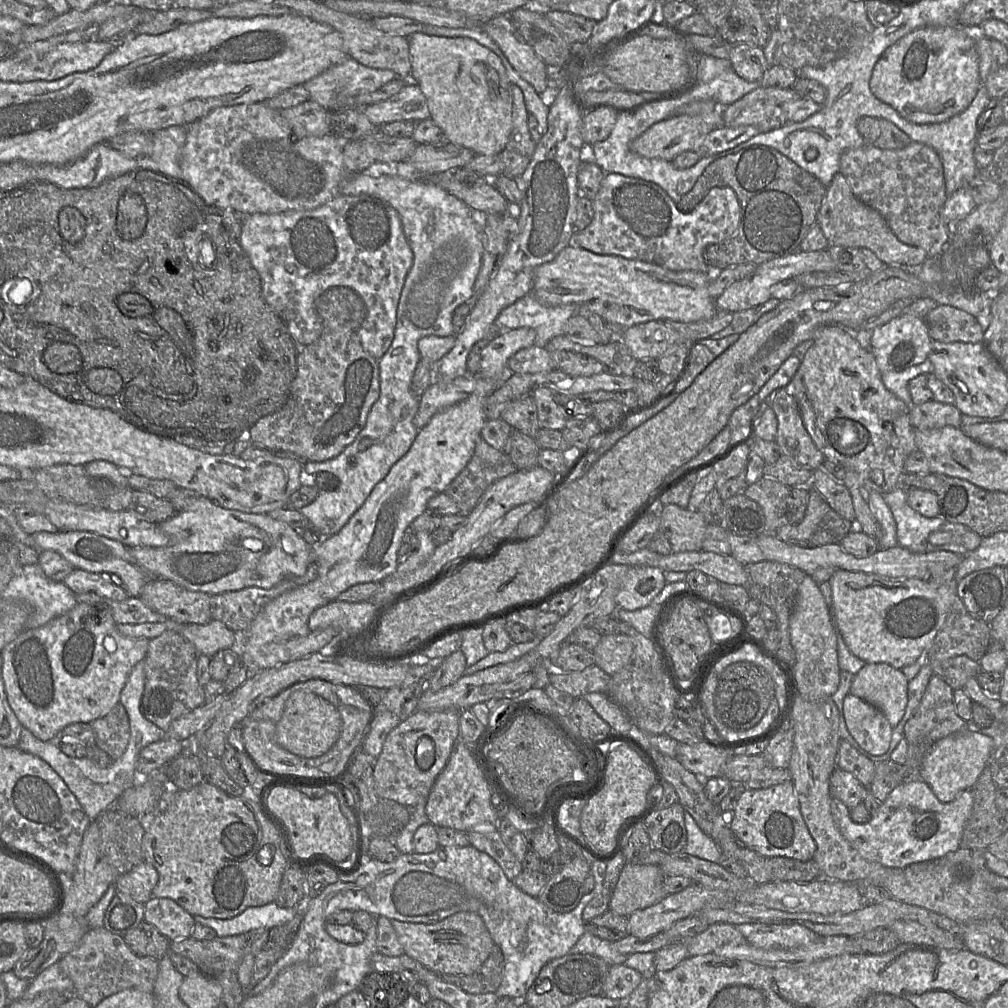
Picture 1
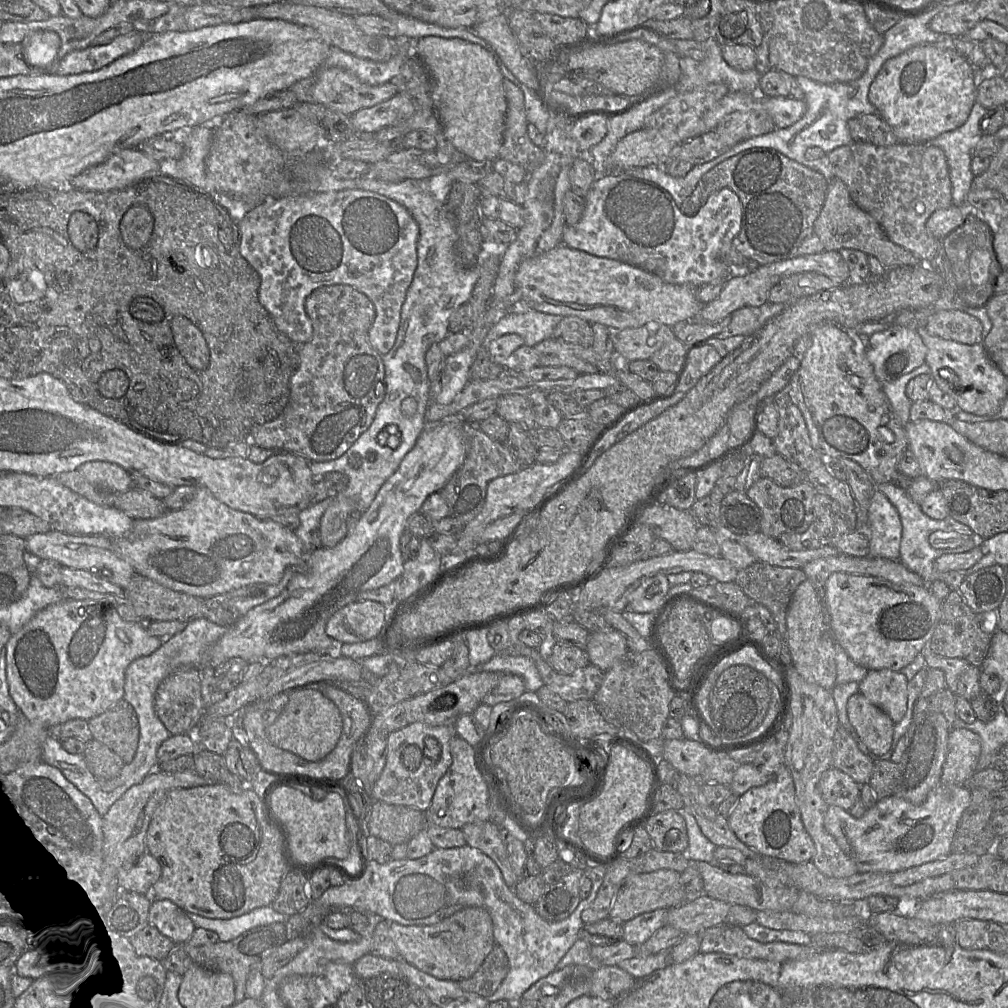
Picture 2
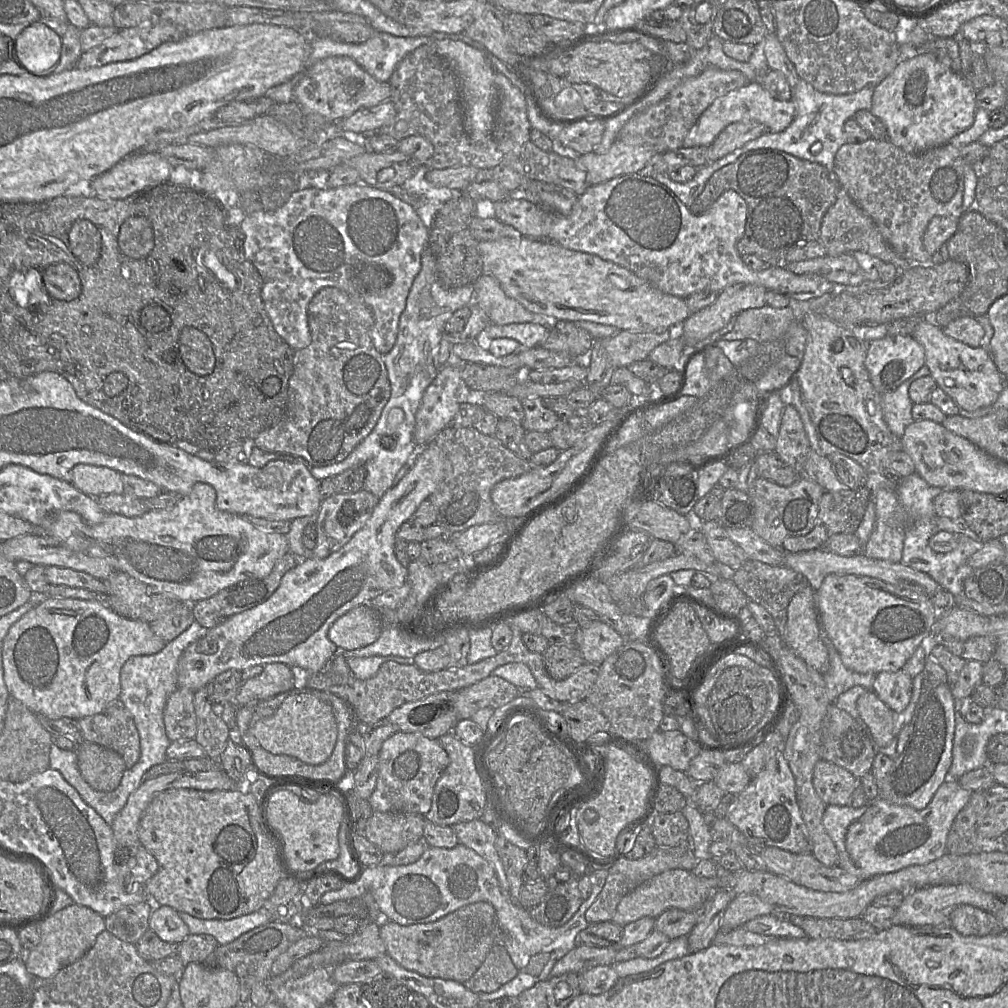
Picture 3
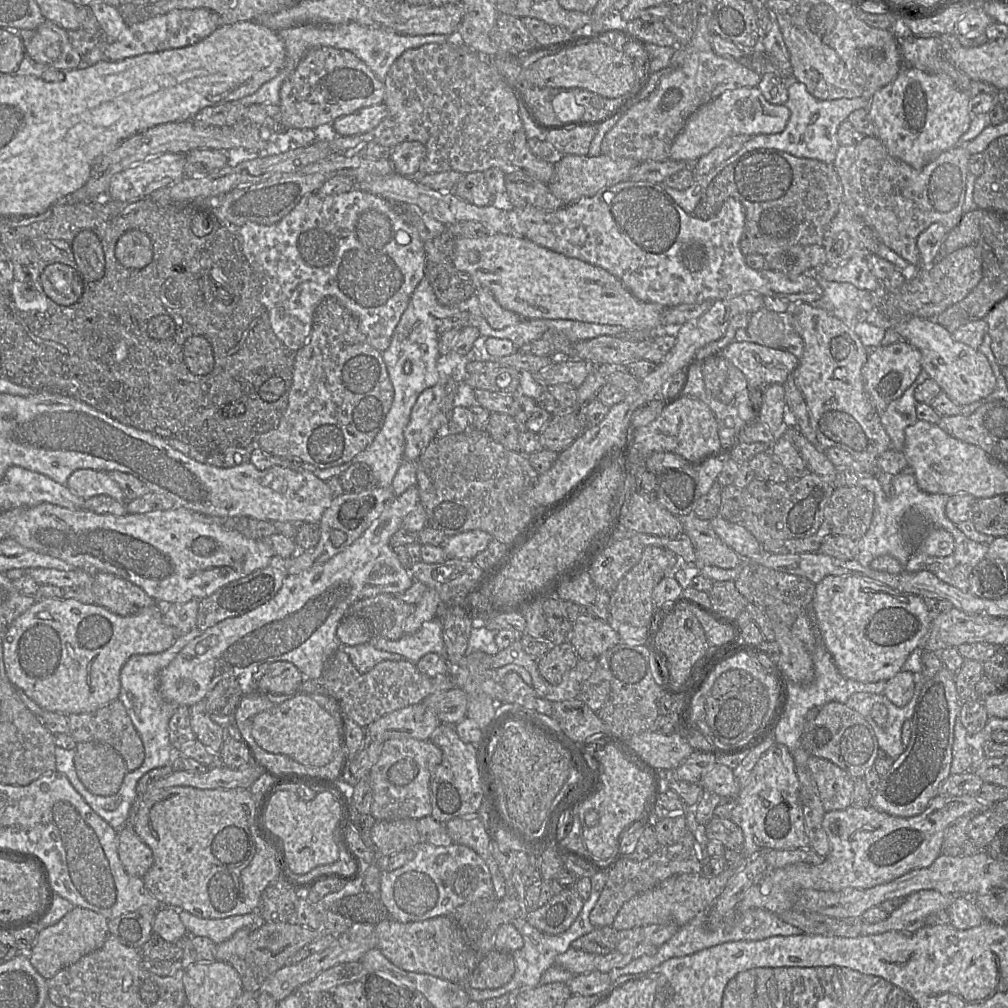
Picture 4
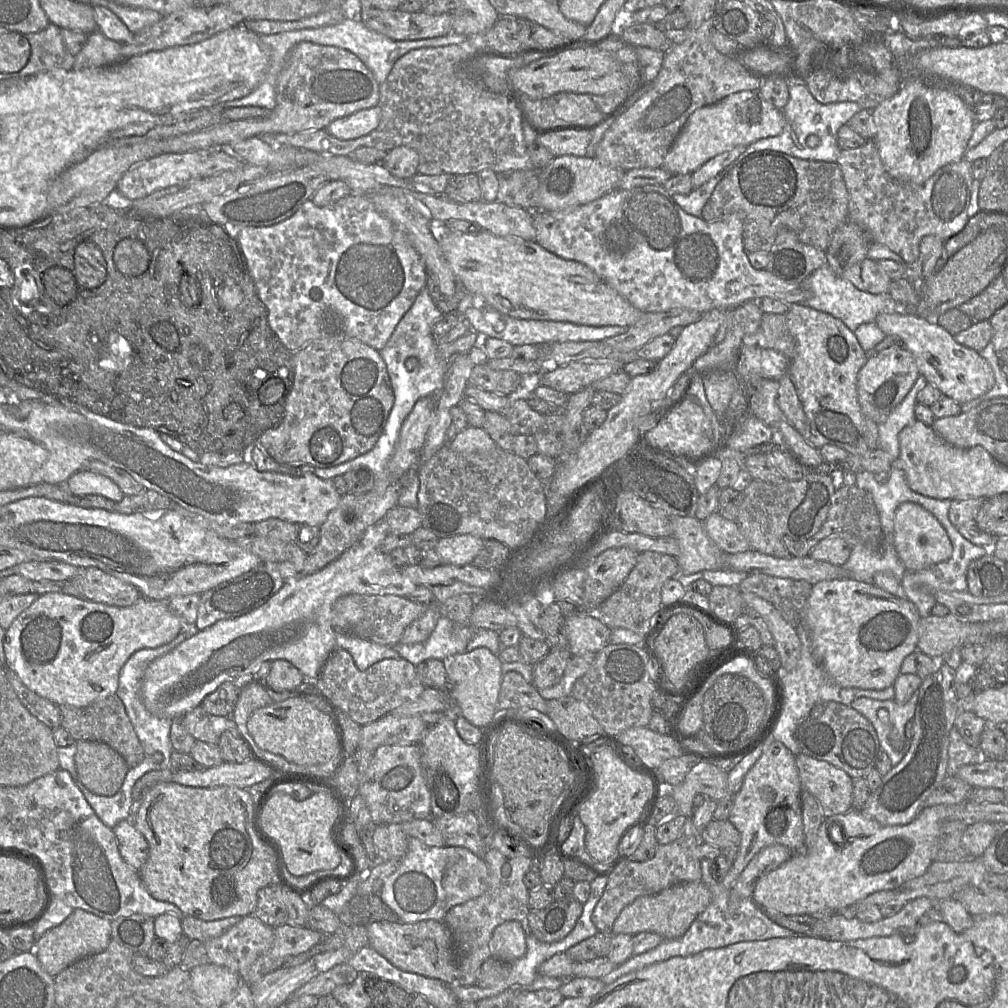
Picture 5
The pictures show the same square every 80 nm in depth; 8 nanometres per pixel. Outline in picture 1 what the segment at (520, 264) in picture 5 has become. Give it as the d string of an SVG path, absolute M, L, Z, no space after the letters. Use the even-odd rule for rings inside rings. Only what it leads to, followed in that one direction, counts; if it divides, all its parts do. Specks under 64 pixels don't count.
M567 246L552 261L540 265L534 274L534 285L530 294L547 306L574 304L577 314L585 318L595 313L626 329L648 321L669 319L676 322L696 322L711 319L717 313L715 300L709 294L711 276L708 273L684 270L673 271L660 265L627 259L617 255L600 255L581 247Z

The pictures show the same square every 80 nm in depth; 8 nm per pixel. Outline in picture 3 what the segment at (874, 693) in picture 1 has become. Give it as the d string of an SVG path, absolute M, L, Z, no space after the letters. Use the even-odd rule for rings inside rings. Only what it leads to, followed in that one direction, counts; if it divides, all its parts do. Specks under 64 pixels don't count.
M899 670L875 675L871 691L893 712L901 713L912 695L912 678Z

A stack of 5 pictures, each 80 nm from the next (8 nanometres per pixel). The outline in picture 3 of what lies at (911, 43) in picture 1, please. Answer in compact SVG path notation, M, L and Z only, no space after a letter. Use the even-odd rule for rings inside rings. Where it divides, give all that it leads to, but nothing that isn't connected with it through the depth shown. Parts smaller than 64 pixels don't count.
M920 53L903 58L895 69L874 88L870 112L879 118L886 126L887 140L890 143L907 153L919 154L931 148L947 144L952 137L967 130L973 124L976 112L976 96L977 92L967 79L952 71L946 64L942 64L935 55Z

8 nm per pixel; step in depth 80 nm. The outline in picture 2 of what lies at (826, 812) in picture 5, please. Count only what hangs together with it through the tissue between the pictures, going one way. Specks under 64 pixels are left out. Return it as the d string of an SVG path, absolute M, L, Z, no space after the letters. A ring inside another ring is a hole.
M834 767L821 775L817 789L829 806L836 805L846 811L860 798L860 785L848 774Z

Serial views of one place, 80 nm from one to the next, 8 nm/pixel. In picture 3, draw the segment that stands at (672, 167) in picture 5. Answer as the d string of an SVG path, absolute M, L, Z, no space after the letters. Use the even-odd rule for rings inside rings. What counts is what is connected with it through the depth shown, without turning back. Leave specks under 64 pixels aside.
M749 82L747 85L715 99L690 129L682 147L710 146L722 130L735 122L757 121L766 126L768 132L781 132L791 124L794 117L795 105L791 100L776 100L760 82Z

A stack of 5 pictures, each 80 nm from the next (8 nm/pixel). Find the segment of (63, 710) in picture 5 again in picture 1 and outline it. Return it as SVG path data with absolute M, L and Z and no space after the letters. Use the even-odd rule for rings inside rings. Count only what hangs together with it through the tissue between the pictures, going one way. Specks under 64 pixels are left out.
M117 703L91 725L95 734L95 744L100 749L113 760L124 754L130 738L130 724L128 714L121 703Z

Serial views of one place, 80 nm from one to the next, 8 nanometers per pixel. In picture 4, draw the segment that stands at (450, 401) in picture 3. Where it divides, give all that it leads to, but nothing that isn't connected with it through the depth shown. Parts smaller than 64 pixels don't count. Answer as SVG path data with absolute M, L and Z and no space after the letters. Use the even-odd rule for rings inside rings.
M440 381L424 390L418 397L410 414L410 420L404 429L405 448L404 460L415 462L428 444L442 433L447 426L447 418L441 410L441 403L446 395L446 387Z

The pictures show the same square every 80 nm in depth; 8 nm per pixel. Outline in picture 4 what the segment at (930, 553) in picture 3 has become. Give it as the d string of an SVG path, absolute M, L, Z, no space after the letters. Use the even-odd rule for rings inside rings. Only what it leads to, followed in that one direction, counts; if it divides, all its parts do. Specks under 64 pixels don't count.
M958 528L952 530L957 548L946 557L933 557L924 553L914 552L905 570L909 573L929 571L944 583L958 588L962 592L969 590L969 576L973 568L984 558L988 545L969 539Z

